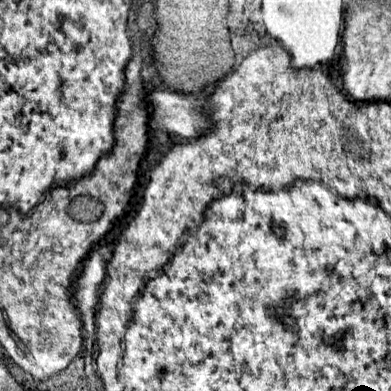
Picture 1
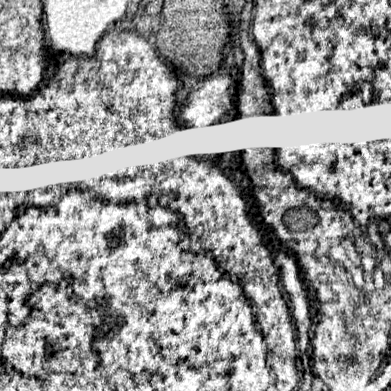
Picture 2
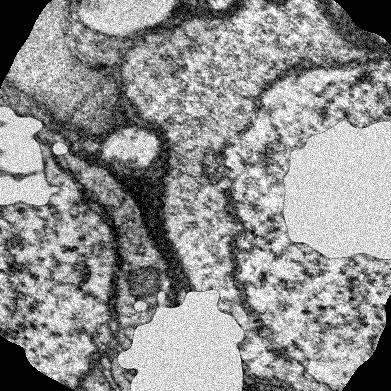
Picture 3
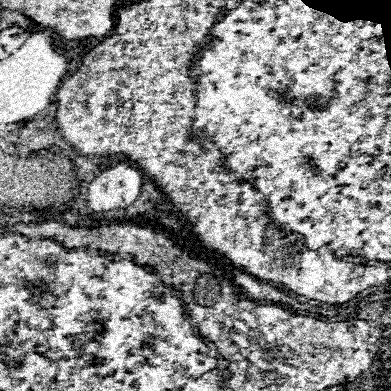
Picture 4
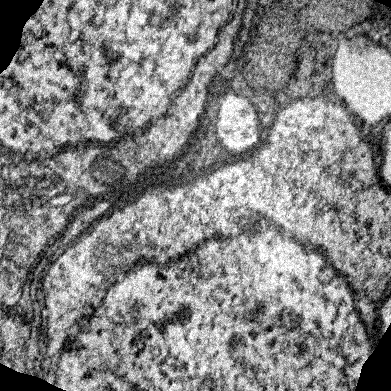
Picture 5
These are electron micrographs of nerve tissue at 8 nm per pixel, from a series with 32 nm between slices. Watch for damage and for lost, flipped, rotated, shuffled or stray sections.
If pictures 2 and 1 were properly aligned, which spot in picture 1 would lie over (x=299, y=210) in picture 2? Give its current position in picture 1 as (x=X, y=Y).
(x=89, y=199)

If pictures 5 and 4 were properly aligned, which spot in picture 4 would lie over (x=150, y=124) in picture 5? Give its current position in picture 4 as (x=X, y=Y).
(x=147, y=265)

